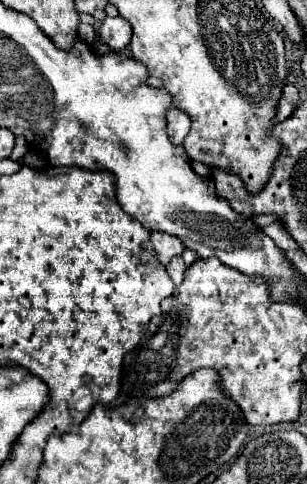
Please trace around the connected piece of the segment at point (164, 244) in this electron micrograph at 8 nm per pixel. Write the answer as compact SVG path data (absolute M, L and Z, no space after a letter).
M153 232L151 242L153 242L153 248L155 248L155 254L157 254L159 262L165 264L165 266L169 264L169 260L173 256L181 256L181 252L185 250L183 242L177 236L163 234L163 232Z

